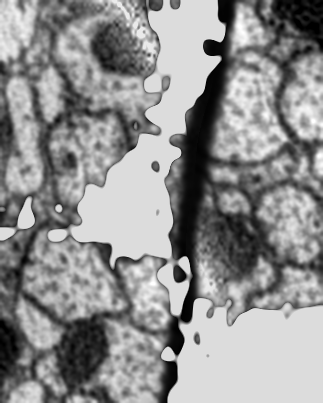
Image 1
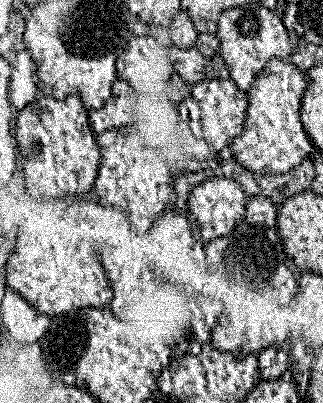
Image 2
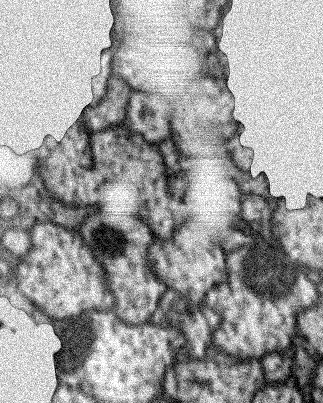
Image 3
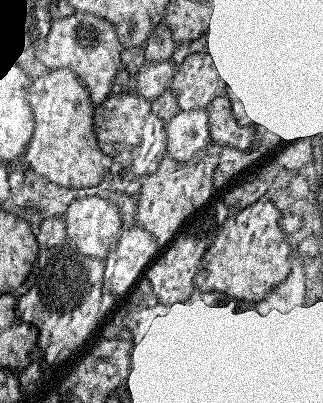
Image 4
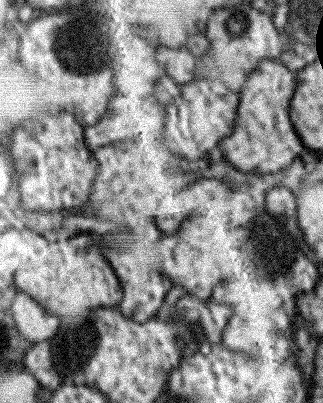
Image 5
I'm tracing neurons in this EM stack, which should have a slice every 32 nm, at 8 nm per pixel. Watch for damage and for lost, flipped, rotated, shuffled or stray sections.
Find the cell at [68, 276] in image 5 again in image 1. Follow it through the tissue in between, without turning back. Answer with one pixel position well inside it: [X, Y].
[68, 278]

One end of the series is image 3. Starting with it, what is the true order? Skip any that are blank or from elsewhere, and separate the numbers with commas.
3, 4, 1, 2, 5

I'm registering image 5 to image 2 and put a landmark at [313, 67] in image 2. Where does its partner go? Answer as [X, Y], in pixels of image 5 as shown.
[303, 67]

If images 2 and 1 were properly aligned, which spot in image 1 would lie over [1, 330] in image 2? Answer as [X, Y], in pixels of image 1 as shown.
[17, 338]

